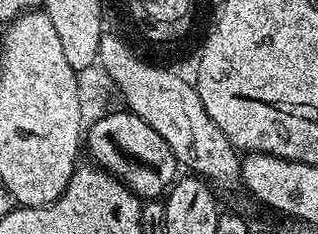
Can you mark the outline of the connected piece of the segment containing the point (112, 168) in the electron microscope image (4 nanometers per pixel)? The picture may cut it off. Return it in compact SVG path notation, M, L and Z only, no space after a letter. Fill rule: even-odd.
M129 109L114 111L111 115L99 114L89 124L84 143L90 146L90 155L97 166L107 170L116 179L122 180L124 186L146 201L154 201L167 194L168 188L175 182L180 171L178 158L168 149L168 141L144 121L136 117ZM122 151L134 163L122 163Z

